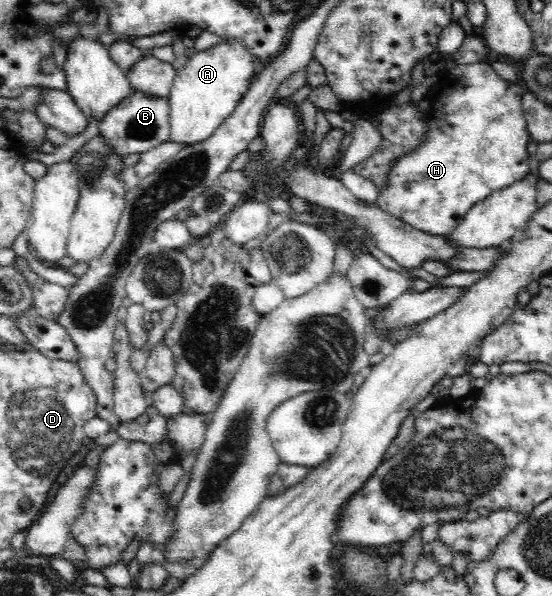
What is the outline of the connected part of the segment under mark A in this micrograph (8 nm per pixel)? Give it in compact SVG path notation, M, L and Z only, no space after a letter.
M236 38L196 51L185 66L176 72L168 99L171 104L170 140L177 144L193 144L211 136L213 130L227 119L247 92L249 80L255 74L254 56Z

